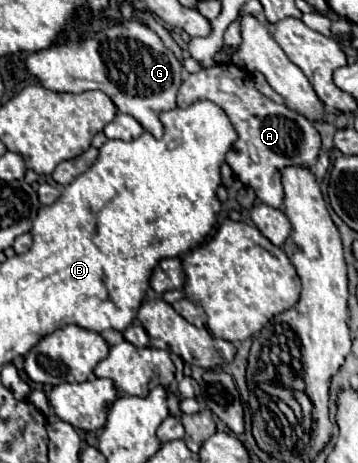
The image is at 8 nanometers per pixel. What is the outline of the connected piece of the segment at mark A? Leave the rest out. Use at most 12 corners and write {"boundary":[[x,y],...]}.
{"boundary":[[234,63],[186,75],[178,105],[208,99],[238,133],[226,163],[262,203],[280,169],[312,167],[318,131]]}

